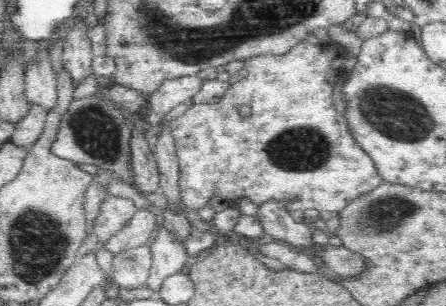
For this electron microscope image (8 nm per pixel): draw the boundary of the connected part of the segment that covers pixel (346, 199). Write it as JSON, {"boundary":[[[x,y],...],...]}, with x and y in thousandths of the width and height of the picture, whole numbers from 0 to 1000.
{"boundary":[[[695,131],[675,137],[650,173],[635,183],[585,180],[547,196],[547,255],[536,268],[516,271],[500,324],[491,324],[491,333],[435,343],[381,408],[404,539],[401,627],[406,627],[406,654],[410,654],[415,676],[426,686],[446,686],[466,670],[466,657],[478,641],[496,641],[504,657],[511,657],[513,670],[527,670],[536,650],[549,644],[576,673],[603,654],[637,657],[643,660],[643,680],[652,693],[666,690],[666,683],[711,683],[715,693],[747,690],[760,696],[787,663],[787,654],[798,654],[800,644],[854,605],[857,578],[845,565],[832,510],[800,474],[796,451],[787,444],[774,382],[760,376],[747,350],[751,265],[760,265],[760,239],[769,242],[771,232],[780,232],[789,206],[791,196],[785,186],[769,186],[769,173],[760,173],[760,160],[742,160],[742,147],[733,147],[733,160],[720,160],[715,141],[704,144]]]}

